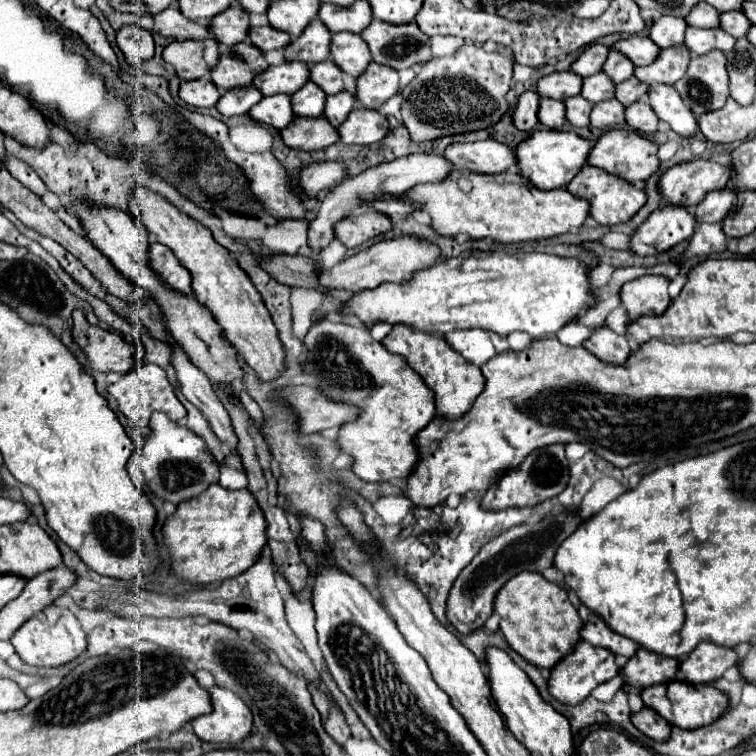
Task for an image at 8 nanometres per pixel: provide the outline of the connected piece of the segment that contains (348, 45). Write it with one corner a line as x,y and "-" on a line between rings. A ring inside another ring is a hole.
337,32
331,38
331,60
349,76
359,76
371,62
371,52
359,34

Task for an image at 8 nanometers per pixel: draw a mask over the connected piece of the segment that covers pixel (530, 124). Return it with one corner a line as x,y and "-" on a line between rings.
529,90
519,96
519,102
513,110
513,126
517,130
529,132
537,126
537,108
539,108
539,94

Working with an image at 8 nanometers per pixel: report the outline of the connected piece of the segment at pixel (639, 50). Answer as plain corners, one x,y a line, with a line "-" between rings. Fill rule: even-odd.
629,36
629,38
617,40
611,48
627,56
635,66
647,66
659,54
659,48
647,36

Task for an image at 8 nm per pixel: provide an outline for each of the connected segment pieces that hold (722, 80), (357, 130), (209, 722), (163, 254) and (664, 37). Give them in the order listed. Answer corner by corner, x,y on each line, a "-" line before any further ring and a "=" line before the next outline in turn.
709,52
705,56
693,56
687,74
675,84
675,88
695,118
721,108
729,98
725,54
=
355,108
347,120
337,126
339,142
343,144
373,144
379,142
389,130
389,122
375,110
=
221,686
207,688
213,712
199,716
191,722
193,732
205,742
237,744
253,730
253,716
243,700
=
155,242
155,250
151,250
151,268
171,288
183,294
191,294
191,272
177,260
171,248
165,248
163,244
=
659,16
651,30
649,30
649,38
659,46
659,48
669,48
669,46
677,46
683,44
683,36
685,36
685,20
683,18
675,18
675,16

